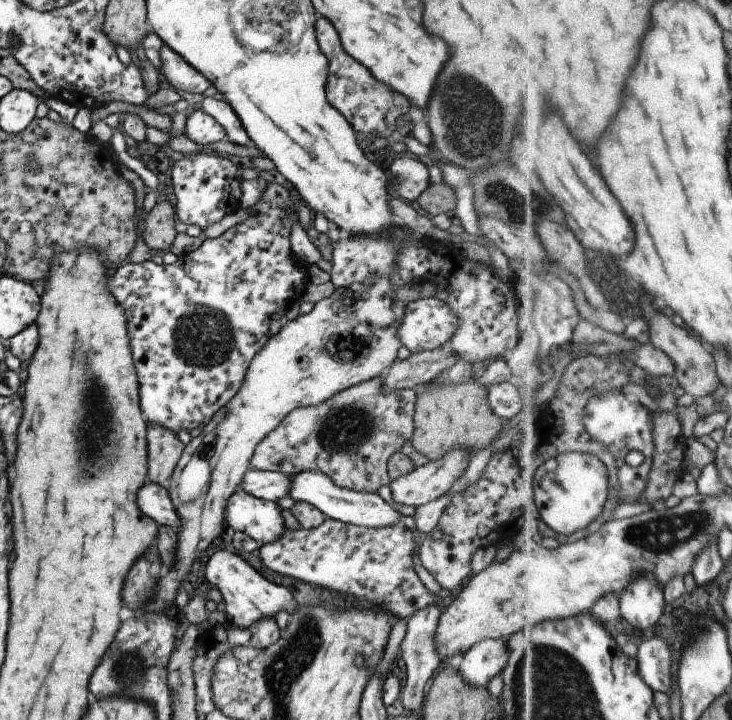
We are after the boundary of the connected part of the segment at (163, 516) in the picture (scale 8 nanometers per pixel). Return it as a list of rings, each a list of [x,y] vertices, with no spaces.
[[[143,482],[143,486],[137,491],[137,506],[147,518],[153,522],[165,524],[165,526],[179,528],[179,518],[169,500],[166,488],[155,482]]]

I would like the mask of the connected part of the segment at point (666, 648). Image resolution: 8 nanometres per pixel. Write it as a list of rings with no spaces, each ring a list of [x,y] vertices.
[[[649,637],[639,641],[637,662],[639,676],[655,692],[670,695],[673,683],[673,652],[671,646],[661,637]]]

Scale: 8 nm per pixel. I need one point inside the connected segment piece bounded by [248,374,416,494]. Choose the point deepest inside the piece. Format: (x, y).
(349, 437)

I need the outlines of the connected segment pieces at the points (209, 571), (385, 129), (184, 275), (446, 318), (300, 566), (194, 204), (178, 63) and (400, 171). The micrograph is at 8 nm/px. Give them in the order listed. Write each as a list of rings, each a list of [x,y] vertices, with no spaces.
[[[219,550],[209,557],[203,576],[220,592],[222,596],[220,608],[226,614],[226,620],[235,628],[247,628],[261,618],[274,618],[277,612],[290,614],[297,606],[288,589],[269,582],[241,557],[227,550]]]
[[[320,15],[316,17],[314,35],[319,50],[327,58],[328,71],[327,82],[325,82],[327,102],[341,113],[356,134],[369,134],[369,136],[391,139],[396,127],[395,120],[409,110],[409,100],[393,92],[389,86],[375,80],[367,68],[355,62],[343,50],[337,31],[327,18]]]
[[[266,183],[261,198],[253,206],[247,208],[252,214],[243,222],[234,224],[219,237],[203,240],[194,250],[177,257],[177,260],[173,264],[166,265],[163,263],[156,265],[152,261],[144,261],[142,263],[130,263],[126,261],[112,270],[105,286],[107,286],[109,294],[113,296],[113,300],[121,306],[121,310],[125,314],[125,320],[127,320],[129,348],[131,348],[132,362],[138,382],[139,408],[146,422],[157,424],[161,428],[167,428],[167,430],[171,430],[175,435],[179,430],[202,429],[211,420],[211,416],[219,408],[223,408],[237,394],[237,390],[239,390],[239,386],[241,386],[241,382],[245,378],[245,372],[247,372],[247,366],[249,366],[251,358],[269,340],[271,315],[274,312],[283,312],[288,303],[295,298],[299,298],[308,284],[306,268],[296,260],[296,256],[291,252],[291,244],[289,242],[291,222],[297,220],[297,214],[293,206],[293,198],[289,195],[288,189],[277,183]]]
[[[433,296],[422,298],[405,306],[397,338],[411,353],[429,351],[453,336],[455,324],[457,318],[445,302]]]
[[[326,518],[311,530],[285,529],[279,538],[258,547],[258,556],[263,566],[277,574],[371,602],[373,606],[391,612],[397,619],[408,619],[438,599],[425,589],[413,571],[413,550],[415,544],[411,532],[401,523],[365,528]]]
[[[196,152],[185,155],[173,164],[169,174],[175,194],[175,217],[179,222],[203,231],[242,206],[238,170],[228,158],[218,154]]]
[[[165,44],[159,49],[159,61],[158,72],[175,90],[189,92],[189,94],[203,94],[211,86],[205,76],[201,76],[200,72],[197,72]]]
[[[407,156],[395,158],[389,166],[391,186],[403,200],[415,203],[427,186],[428,172],[419,160]]]

